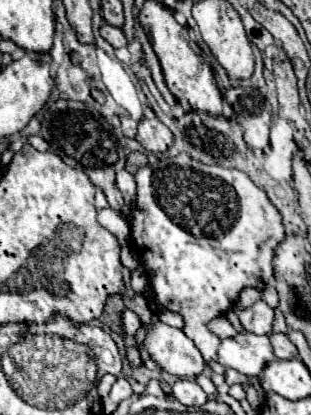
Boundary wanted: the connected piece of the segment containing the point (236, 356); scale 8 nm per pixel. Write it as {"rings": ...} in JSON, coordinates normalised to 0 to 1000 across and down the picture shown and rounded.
{"rings":[[[765,800],[752,814],[727,814],[701,839],[701,872],[720,887],[752,887],[791,906],[830,906],[842,887],[887,867],[862,810],[810,800]]]}

